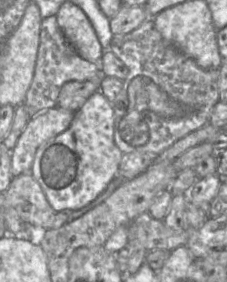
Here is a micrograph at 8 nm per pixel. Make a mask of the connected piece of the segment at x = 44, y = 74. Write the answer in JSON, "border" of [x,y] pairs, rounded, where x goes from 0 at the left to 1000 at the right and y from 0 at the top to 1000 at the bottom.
{"border":[[[247,57],[203,60],[181,78],[176,152],[150,270],[101,372],[128,415],[154,415],[163,404],[251,376],[260,330],[286,294],[436,284],[441,312],[445,270],[454,266],[436,223],[383,216],[339,188],[269,110]]]}

